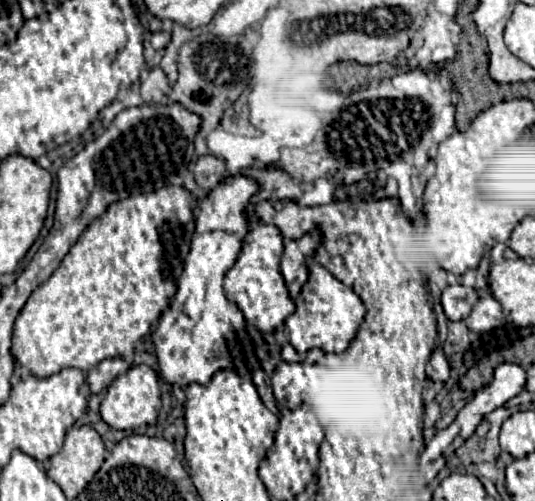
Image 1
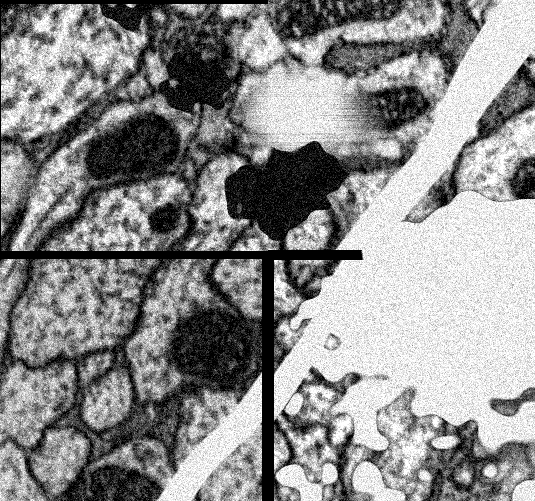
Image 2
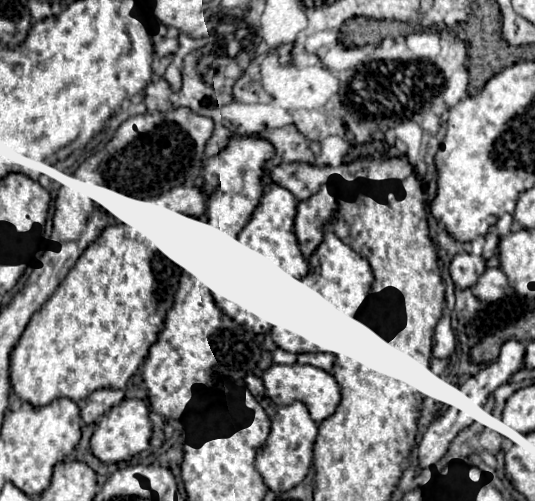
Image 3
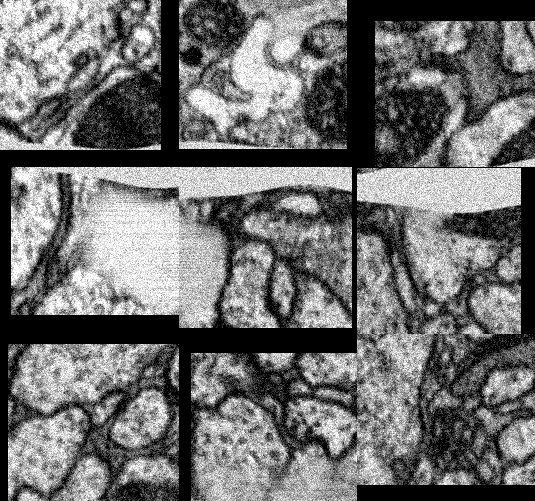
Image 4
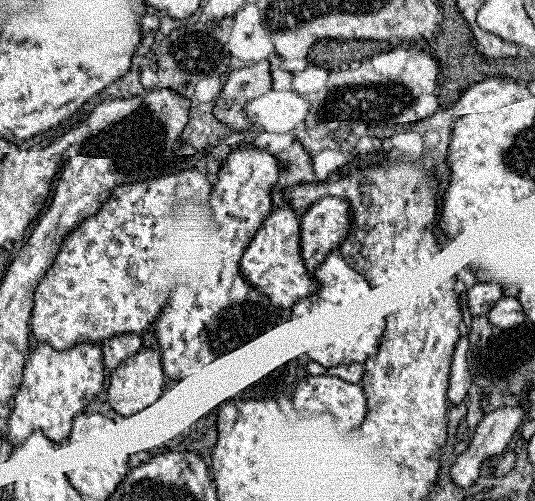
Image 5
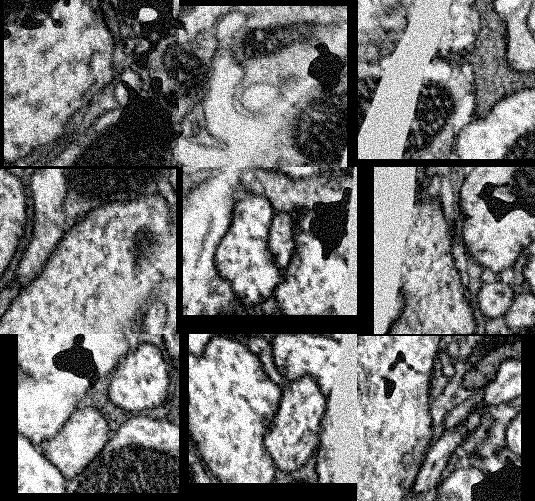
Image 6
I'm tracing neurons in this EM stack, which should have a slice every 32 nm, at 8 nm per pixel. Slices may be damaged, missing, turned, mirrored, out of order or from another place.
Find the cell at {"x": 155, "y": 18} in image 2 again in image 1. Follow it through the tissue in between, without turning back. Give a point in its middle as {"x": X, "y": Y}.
{"x": 159, "y": 40}

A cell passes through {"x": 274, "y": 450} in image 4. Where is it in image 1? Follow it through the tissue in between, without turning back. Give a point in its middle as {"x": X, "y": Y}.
{"x": 230, "y": 431}

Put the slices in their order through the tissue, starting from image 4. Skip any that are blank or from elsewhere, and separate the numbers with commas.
4, 6, 1, 3, 5, 2

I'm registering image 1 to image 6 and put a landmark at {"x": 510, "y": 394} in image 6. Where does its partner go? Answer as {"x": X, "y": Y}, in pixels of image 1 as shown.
{"x": 503, "y": 398}

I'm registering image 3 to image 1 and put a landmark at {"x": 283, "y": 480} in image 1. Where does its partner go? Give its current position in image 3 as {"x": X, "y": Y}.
{"x": 278, "y": 472}

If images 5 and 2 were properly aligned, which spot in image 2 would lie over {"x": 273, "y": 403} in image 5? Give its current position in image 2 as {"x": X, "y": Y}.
{"x": 233, "y": 391}

